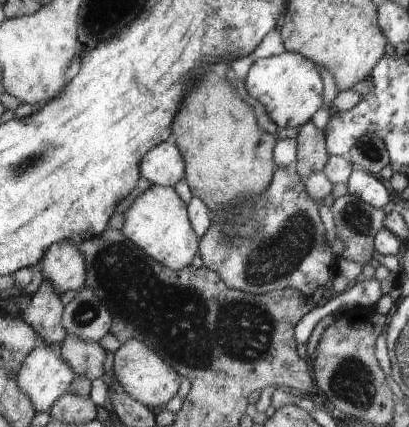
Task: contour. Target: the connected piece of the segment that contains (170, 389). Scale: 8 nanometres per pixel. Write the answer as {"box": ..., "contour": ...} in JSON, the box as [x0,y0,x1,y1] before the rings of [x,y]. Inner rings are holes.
{"box":[113,339,181,410],"contour":[[[127,339],[114,354],[113,377],[121,382],[123,387],[145,406],[162,407],[163,410],[165,403],[177,395],[177,389],[181,385],[181,374],[173,365],[168,364],[158,351],[152,350],[143,340]]]}

